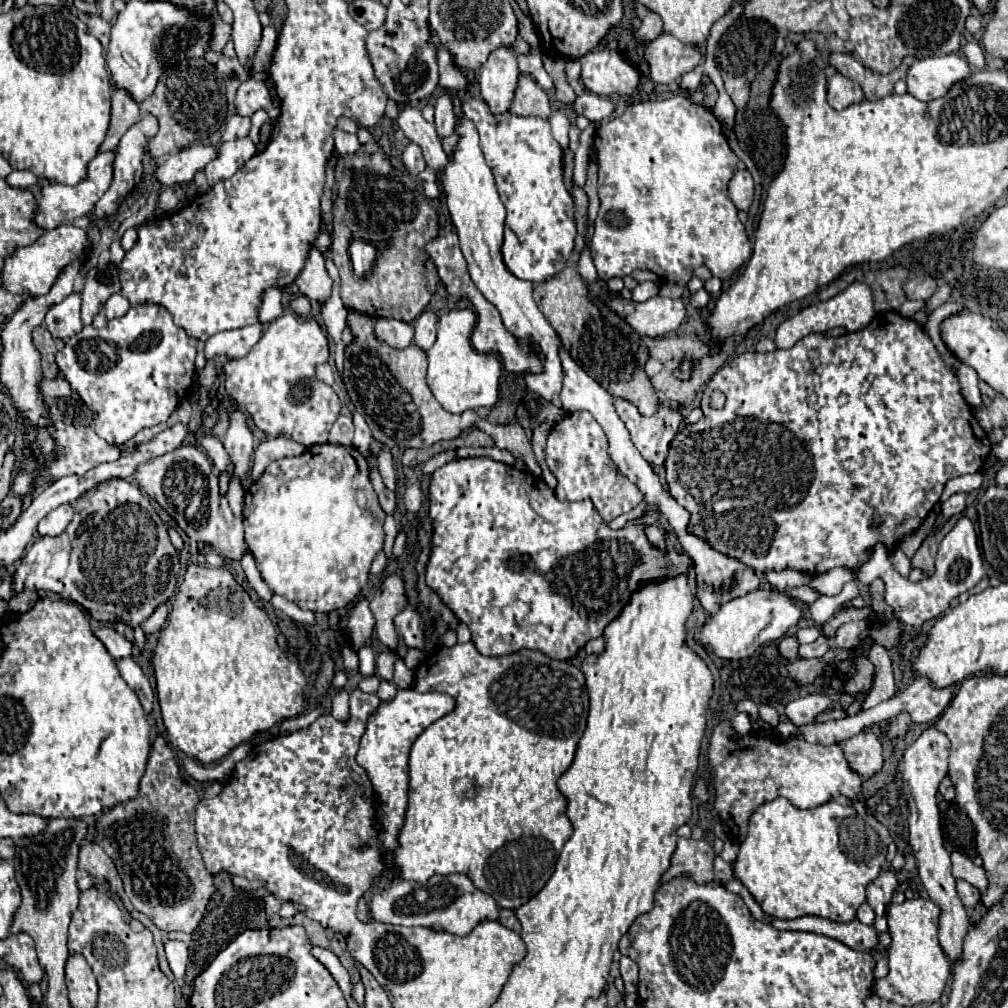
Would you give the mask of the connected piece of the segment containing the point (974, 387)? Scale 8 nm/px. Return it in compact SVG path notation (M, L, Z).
M960 364L958 370L958 380L960 380L960 386L962 386L962 396L966 398L966 402L970 404L972 409L982 406L982 396L980 396L980 390L978 390L978 374L974 368L970 368L968 364Z

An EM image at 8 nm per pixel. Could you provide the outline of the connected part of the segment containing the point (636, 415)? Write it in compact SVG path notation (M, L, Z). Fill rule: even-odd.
M616 398L616 412L630 430L632 442L636 444L638 452L642 452L642 456L650 464L662 466L668 454L668 446L682 422L680 410L660 408L652 416L642 416L628 400Z

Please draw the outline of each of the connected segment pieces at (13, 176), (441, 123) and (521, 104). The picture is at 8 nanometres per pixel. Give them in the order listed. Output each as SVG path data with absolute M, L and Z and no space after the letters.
M12 170L6 176L6 182L14 188L30 188L36 184L36 176L30 170Z
M442 94L436 100L436 104L434 104L434 126L436 126L436 132L438 132L440 140L454 132L456 116L454 116L454 110L452 110L450 94Z
M520 76L510 110L516 116L538 116L544 120L550 118L548 96L532 76Z

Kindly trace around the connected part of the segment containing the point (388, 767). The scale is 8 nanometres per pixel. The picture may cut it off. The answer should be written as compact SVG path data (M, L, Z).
M412 688L398 690L394 700L380 702L378 710L374 710L366 722L366 732L360 740L360 750L356 754L356 762L366 770L374 794L376 794L376 824L378 824L378 840L384 852L394 852L398 848L398 832L404 822L406 806L408 806L408 754L414 740L438 718L446 716L454 710L454 698L442 692L426 692L420 694Z

